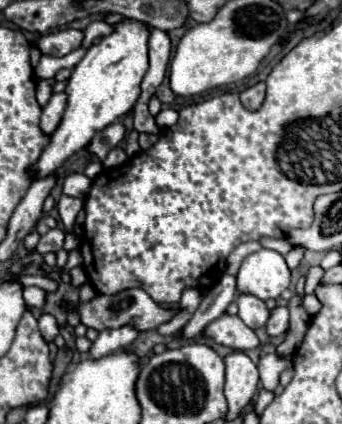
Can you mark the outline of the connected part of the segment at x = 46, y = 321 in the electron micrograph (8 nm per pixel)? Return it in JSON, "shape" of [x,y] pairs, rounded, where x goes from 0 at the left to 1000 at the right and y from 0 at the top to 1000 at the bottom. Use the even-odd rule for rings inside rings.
{"shape":[[[126,741],[126,745],[114,750],[114,778],[120,778],[120,792],[126,792],[137,807],[149,807],[149,802],[173,788],[173,769],[167,769],[161,750],[143,745],[143,741]]]}

